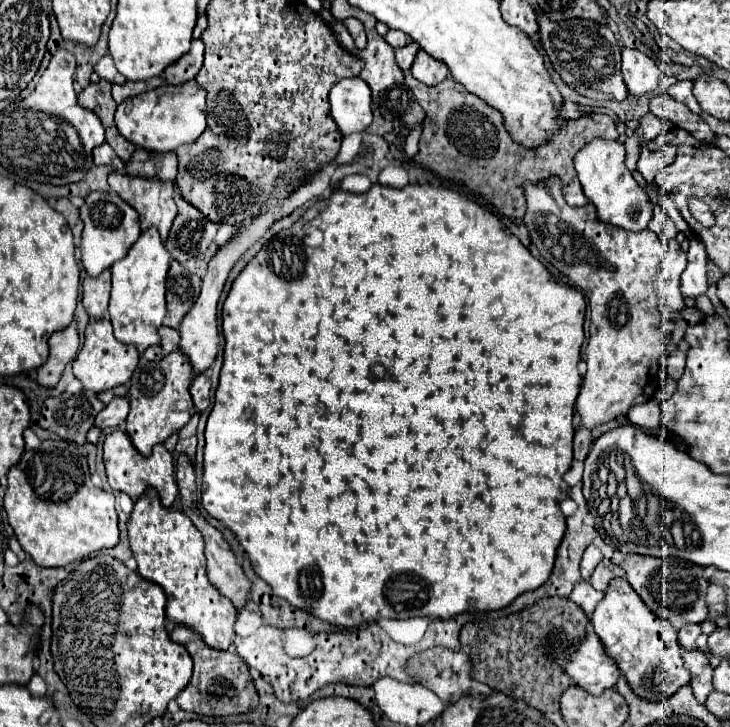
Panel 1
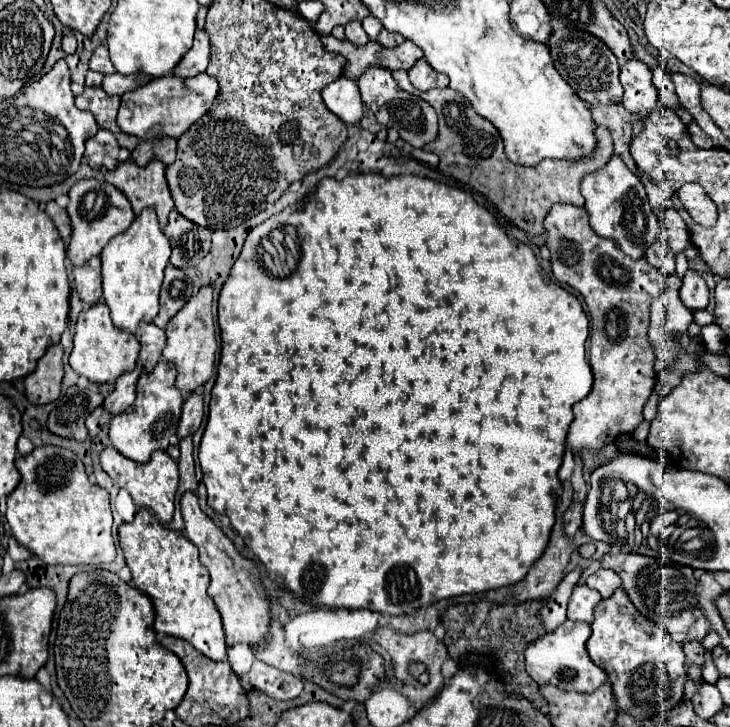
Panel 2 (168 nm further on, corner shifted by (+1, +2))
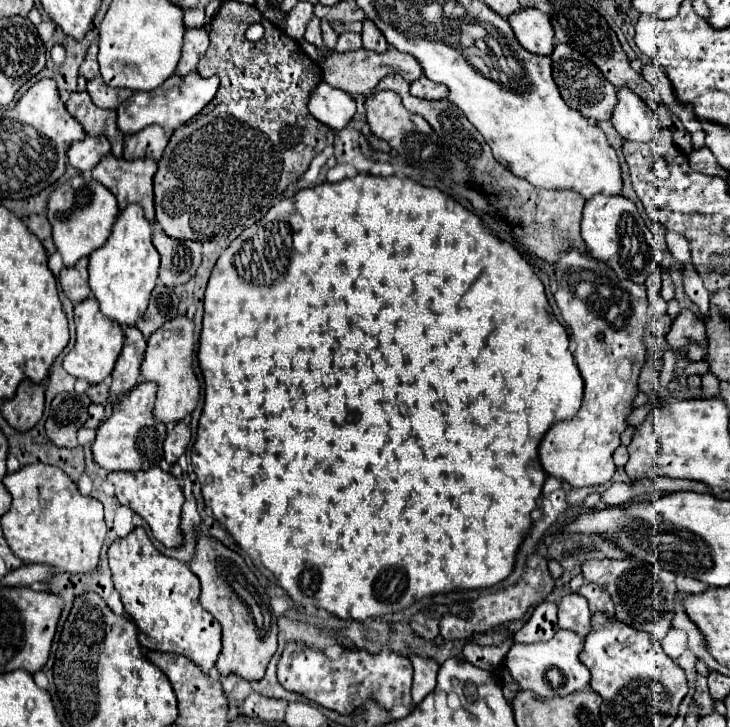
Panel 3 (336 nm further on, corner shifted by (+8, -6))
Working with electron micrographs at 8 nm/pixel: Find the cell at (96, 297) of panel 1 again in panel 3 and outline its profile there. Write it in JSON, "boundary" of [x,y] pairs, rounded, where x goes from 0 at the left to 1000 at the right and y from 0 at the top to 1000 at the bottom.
{"boundary":[[[110,355],[99,369],[85,369],[82,371],[82,393],[85,402],[99,418],[104,421],[110,413],[123,407],[123,393],[121,393],[121,355]]]}

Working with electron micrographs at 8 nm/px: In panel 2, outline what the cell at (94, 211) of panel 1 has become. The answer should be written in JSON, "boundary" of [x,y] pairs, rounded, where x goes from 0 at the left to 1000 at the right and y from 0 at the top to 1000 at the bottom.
{"boundary":[[[133,245],[111,248],[97,259],[95,272],[97,272],[97,278],[92,283],[92,292],[97,300],[100,322],[97,322],[92,355],[100,360],[100,366],[114,366],[127,352],[136,352],[138,344],[149,336],[149,330],[158,327],[160,322],[166,322],[168,316],[174,316],[185,303],[177,275],[160,259],[147,253],[144,248],[133,248]]]}

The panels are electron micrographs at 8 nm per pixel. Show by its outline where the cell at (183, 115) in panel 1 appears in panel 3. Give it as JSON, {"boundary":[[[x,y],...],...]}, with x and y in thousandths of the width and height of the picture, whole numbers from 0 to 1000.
{"boundary":[[[260,99],[258,105],[236,105],[230,107],[219,121],[208,127],[184,127],[175,138],[170,138],[162,146],[162,176],[170,184],[186,184],[195,176],[205,171],[222,173],[230,184],[236,184],[244,173],[255,171],[260,162],[266,162],[293,132],[299,124],[299,105],[279,107],[271,99]]]}

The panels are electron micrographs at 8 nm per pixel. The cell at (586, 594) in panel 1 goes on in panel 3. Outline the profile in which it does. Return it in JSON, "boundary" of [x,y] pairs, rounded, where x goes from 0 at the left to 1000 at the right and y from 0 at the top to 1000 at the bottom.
{"boundary":[[[795,817],[773,820],[764,831],[764,858],[773,867],[784,867],[795,875],[803,875],[808,869],[805,825],[800,825]]]}

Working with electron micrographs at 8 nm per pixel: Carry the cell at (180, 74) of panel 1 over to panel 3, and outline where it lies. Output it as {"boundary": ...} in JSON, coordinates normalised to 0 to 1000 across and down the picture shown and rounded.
{"boundary":[[[279,36],[277,39],[255,39],[249,80],[244,85],[241,102],[255,105],[263,96],[268,96],[268,88],[271,88],[274,77],[279,77],[282,66],[285,66],[285,41]]]}

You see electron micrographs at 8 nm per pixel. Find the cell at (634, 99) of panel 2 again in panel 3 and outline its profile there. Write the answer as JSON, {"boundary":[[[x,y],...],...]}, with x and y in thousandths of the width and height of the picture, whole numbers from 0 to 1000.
{"boundary":[[[847,121],[847,146],[838,160],[838,171],[849,190],[888,198],[907,176],[899,157],[860,121]]]}

